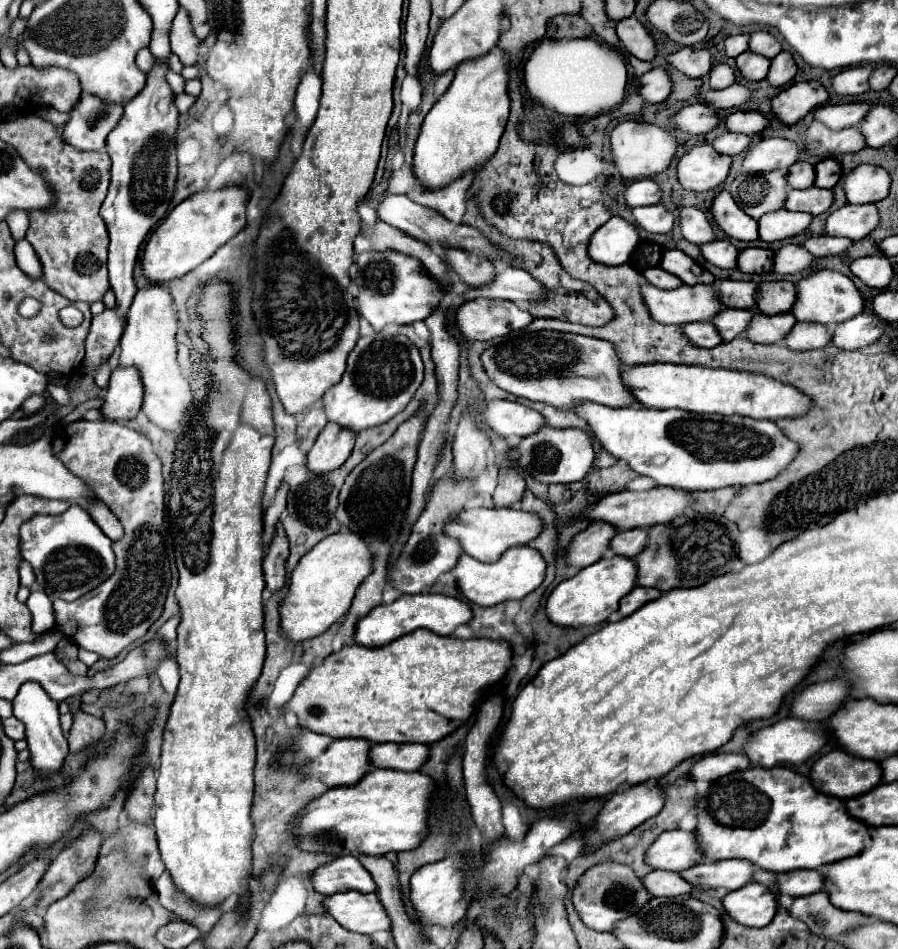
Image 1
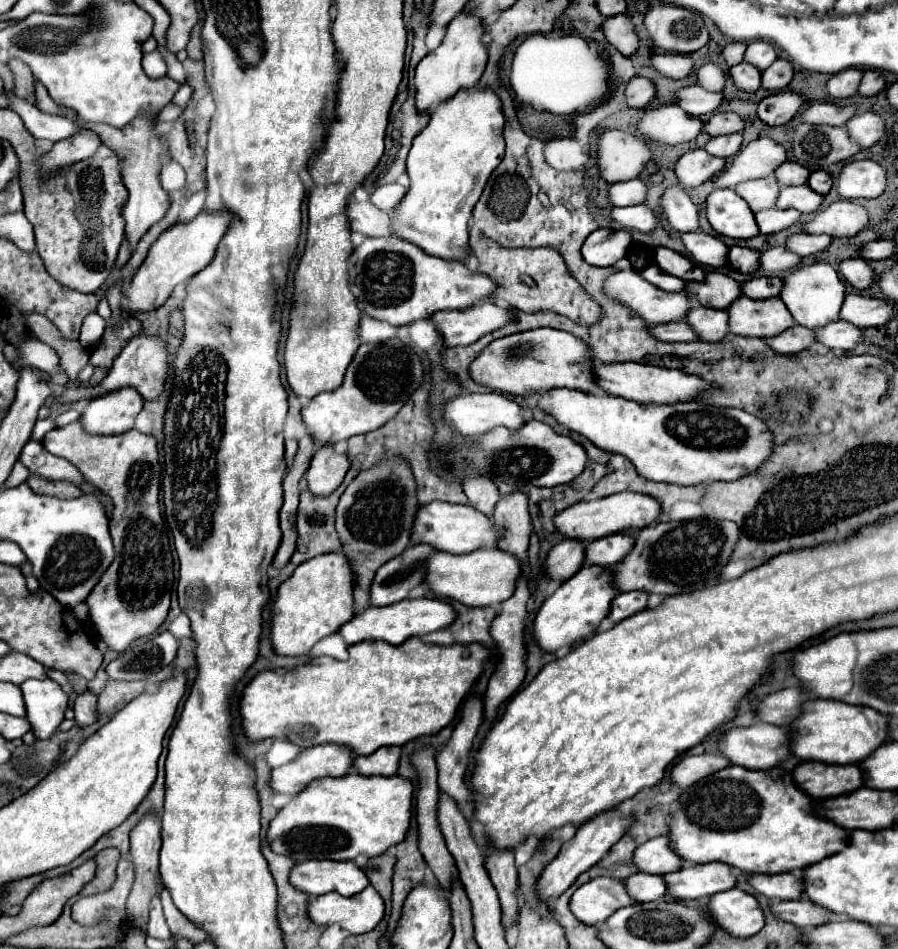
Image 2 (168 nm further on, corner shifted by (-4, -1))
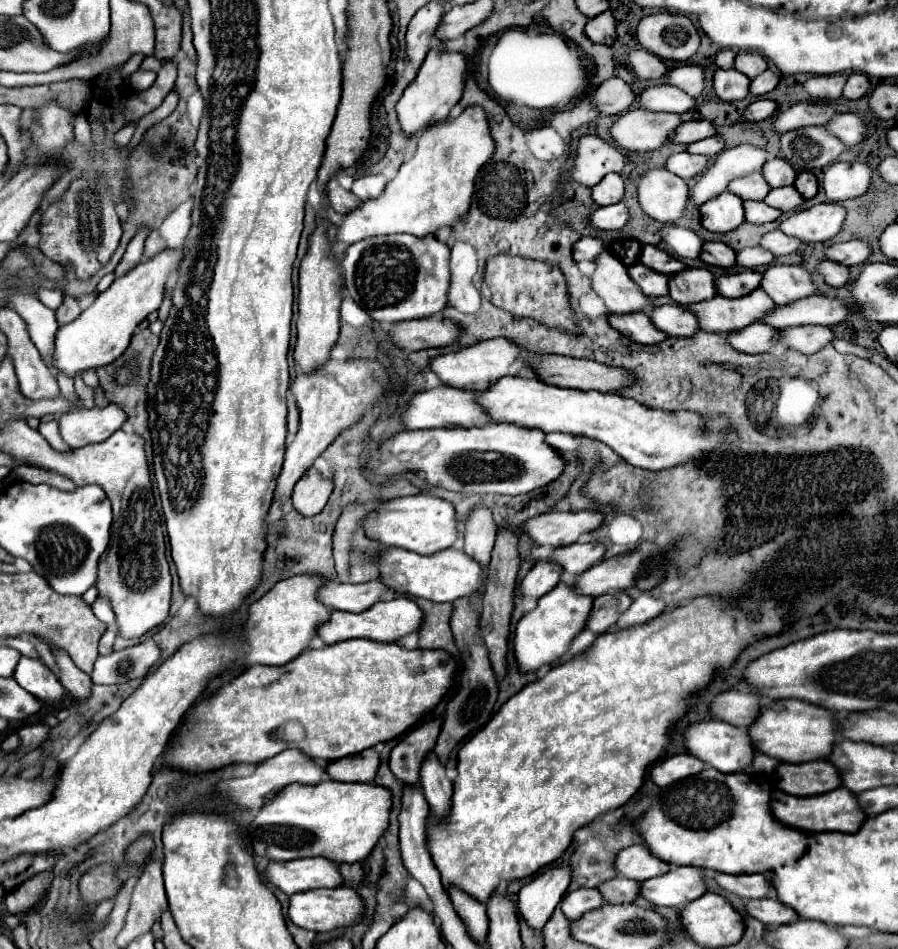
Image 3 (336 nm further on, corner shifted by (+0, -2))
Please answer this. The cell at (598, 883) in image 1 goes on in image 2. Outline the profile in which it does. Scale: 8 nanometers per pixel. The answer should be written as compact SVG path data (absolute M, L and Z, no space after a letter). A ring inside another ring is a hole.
M596 877L578 887L578 891L570 899L570 911L582 923L602 925L604 919L608 919L608 915L632 903L634 901L630 899L620 881Z

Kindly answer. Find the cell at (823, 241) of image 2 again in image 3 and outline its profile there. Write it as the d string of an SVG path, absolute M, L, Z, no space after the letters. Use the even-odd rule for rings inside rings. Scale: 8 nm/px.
M774 230L774 232L768 232L762 238L762 244L760 246L766 248L766 250L770 250L776 256L788 256L792 252L798 252L802 244L804 244L802 240L796 240L794 236L786 236L780 230Z

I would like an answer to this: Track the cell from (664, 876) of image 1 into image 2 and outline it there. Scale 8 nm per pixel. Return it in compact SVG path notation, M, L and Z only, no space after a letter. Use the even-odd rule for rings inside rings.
M634 873L624 881L624 887L628 895L634 901L646 903L646 901L656 901L664 897L664 881L660 875L648 875L648 873Z

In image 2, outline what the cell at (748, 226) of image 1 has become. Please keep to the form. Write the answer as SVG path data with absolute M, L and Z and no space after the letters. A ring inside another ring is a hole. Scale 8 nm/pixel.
M714 189L706 199L706 215L712 229L734 239L756 237L758 225L748 203L732 189Z

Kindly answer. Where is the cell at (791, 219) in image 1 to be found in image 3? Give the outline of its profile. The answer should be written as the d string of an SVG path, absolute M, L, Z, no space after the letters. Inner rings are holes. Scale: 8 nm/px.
M744 202L744 210L746 210L746 222L750 224L766 224L766 222L774 222L780 218L780 210L770 208L764 202Z

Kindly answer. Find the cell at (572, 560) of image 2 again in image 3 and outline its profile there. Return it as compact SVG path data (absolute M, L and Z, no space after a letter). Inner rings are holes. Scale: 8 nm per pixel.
M542 558L536 562L536 566L526 574L526 578L520 584L522 596L532 596L540 598L548 594L560 580L562 568L558 564L552 564L552 560Z

